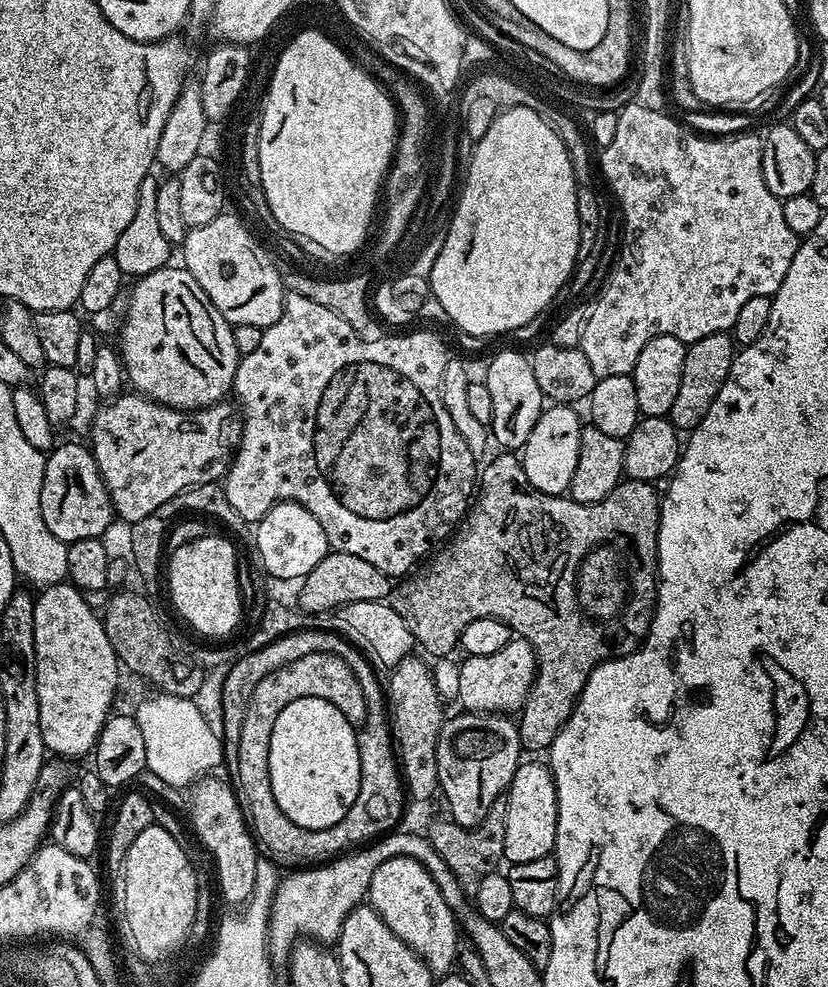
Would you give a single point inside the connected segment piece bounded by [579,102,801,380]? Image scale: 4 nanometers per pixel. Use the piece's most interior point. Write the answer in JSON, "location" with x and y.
{"location":[702,234]}

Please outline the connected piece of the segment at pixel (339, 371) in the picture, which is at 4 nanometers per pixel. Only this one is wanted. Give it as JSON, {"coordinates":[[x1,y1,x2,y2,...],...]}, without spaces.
{"coordinates":[[288,292,278,322,264,329,262,342,258,342,254,354,240,357,240,365,234,374,232,392,236,396,235,403,242,417,242,427,240,443,235,445,234,455,231,457,232,465,229,466,228,473,227,468,223,473,225,476,222,487,226,502,234,506,236,513,245,522,260,521,275,504,281,504,284,500,298,502,306,506,306,510,310,510,314,518,318,518,322,530,326,530,331,551,355,554,356,557,371,562,390,578,407,577,437,545,453,535,454,529,465,518,478,484,477,457,472,455,470,446,462,442,462,434,454,430,454,422,450,422,450,414,446,414,446,406,440,396,440,383,449,359,450,353,443,338,432,332,408,332,405,336,384,334,378,341,364,341,349,322,344,321,334,310,327,309,300,293]]}

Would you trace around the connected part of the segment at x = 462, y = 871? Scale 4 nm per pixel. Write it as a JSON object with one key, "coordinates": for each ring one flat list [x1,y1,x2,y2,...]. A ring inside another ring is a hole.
{"coordinates":[[501,798,490,806,484,821,477,828,463,828,461,824,456,824,451,818,436,820,429,828,426,828,426,835,429,842,442,854,446,866,454,872,454,878,462,884,465,892,475,894,478,890,478,882,486,878,486,874,497,871,504,855,504,835,506,834,506,806,507,799]]}

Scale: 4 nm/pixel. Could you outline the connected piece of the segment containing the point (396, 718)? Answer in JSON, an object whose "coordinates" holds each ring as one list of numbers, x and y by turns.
{"coordinates":[[410,654,391,669,386,682,386,715,391,728,392,746,407,795,416,800,428,800,437,795,438,782,438,734,446,719,445,705,435,689,432,669]]}

